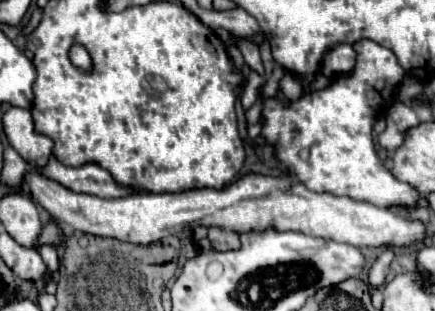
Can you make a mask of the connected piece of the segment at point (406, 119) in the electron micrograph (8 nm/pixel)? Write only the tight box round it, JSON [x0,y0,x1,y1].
[379,103,419,151]

